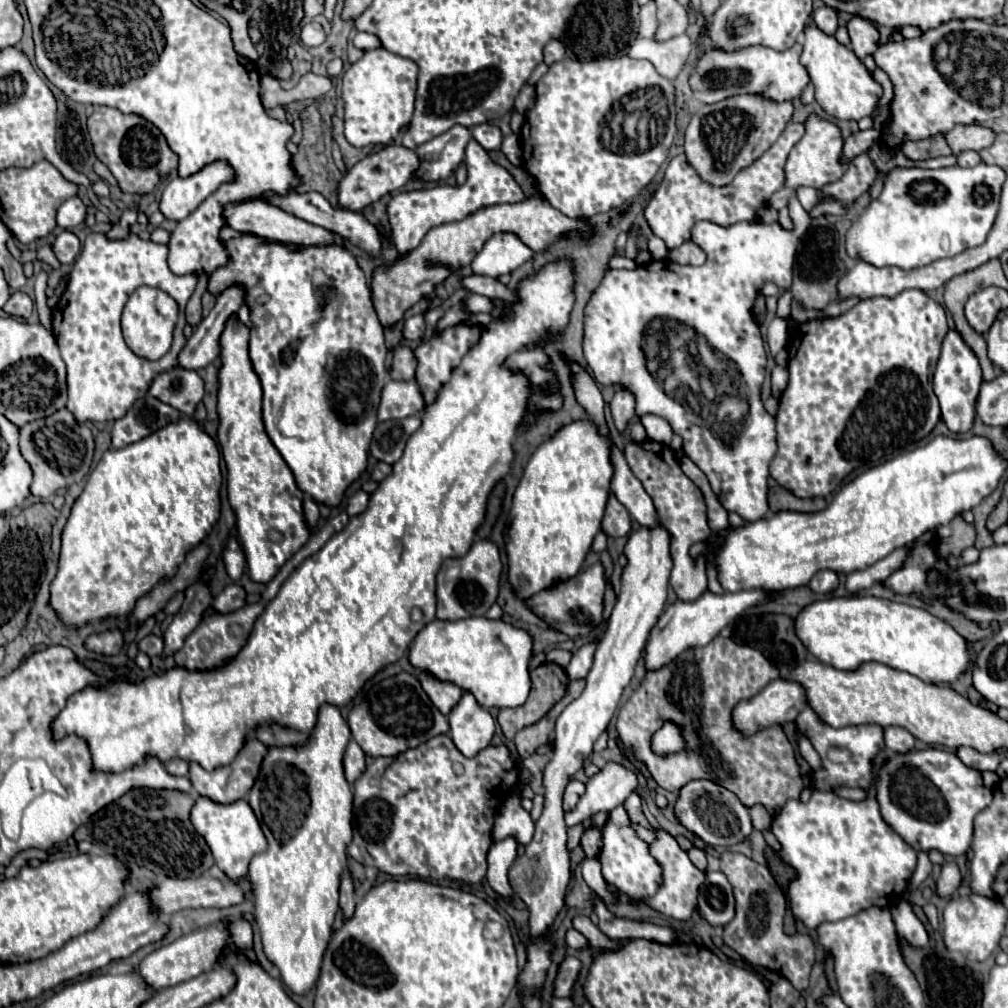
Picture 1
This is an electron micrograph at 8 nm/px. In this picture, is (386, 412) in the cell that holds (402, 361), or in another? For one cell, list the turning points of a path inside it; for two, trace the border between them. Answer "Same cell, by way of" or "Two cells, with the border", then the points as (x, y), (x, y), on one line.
Two cells, with the border (389, 379), (400, 382), (409, 382), (414, 380)

